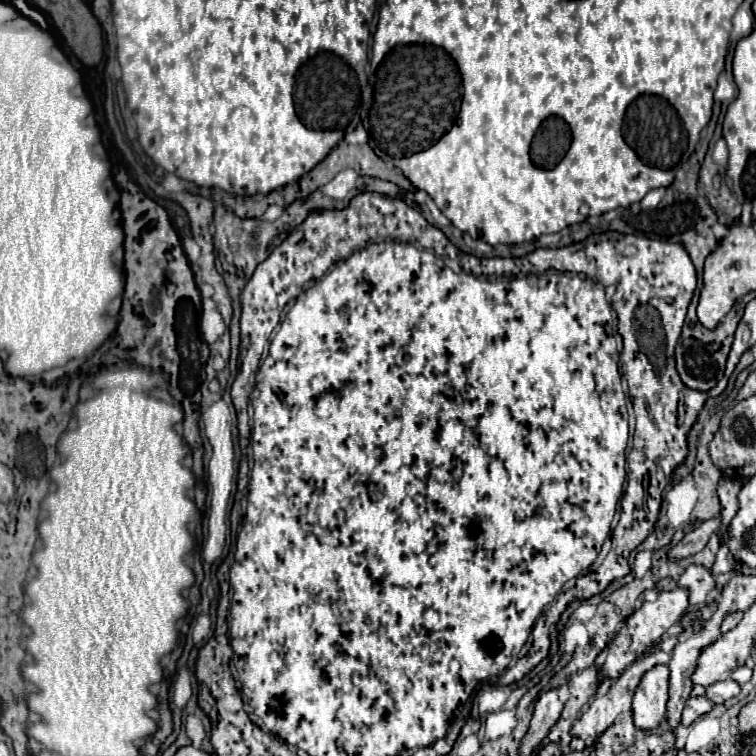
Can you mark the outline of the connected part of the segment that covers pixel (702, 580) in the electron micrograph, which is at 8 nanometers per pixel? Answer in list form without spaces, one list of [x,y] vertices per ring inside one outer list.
[[[690,565],[682,573],[682,577],[678,579],[678,585],[688,589],[690,605],[698,605],[698,603],[706,601],[706,595],[714,589],[716,583],[714,583],[714,577],[708,569],[698,567],[698,565]]]

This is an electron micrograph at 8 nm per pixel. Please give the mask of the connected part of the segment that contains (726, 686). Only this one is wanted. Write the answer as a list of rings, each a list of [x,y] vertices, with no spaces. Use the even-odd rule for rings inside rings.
[[[726,679],[726,681],[718,681],[710,687],[706,687],[706,693],[704,697],[708,697],[712,703],[724,703],[726,699],[732,699],[740,693],[740,685],[732,679]]]

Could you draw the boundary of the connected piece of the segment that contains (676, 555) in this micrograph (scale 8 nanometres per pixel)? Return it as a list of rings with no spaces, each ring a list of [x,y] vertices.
[[[718,517],[716,519],[710,519],[710,521],[704,521],[700,527],[696,527],[690,533],[686,533],[684,539],[668,551],[668,559],[670,561],[680,561],[680,559],[686,559],[686,557],[696,555],[698,551],[704,549],[704,545],[708,543],[710,535],[716,533],[718,527],[720,527],[720,519]]]

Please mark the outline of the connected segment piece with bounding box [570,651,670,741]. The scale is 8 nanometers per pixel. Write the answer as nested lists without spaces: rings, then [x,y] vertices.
[[[656,651],[656,653],[652,653],[652,655],[646,655],[646,657],[638,659],[638,661],[634,661],[634,663],[632,663],[628,669],[624,669],[624,673],[606,689],[604,695],[596,695],[596,697],[590,701],[590,707],[580,715],[578,721],[574,721],[574,725],[572,725],[572,729],[570,729],[570,735],[572,735],[572,737],[580,737],[580,739],[584,739],[584,741],[592,741],[594,737],[602,735],[602,733],[610,727],[610,723],[612,723],[620,713],[624,713],[624,711],[630,709],[630,703],[632,703],[636,685],[640,683],[642,675],[644,675],[648,669],[652,669],[654,665],[658,665],[658,663],[668,663],[668,661],[670,661],[670,655],[664,653],[664,651]]]

